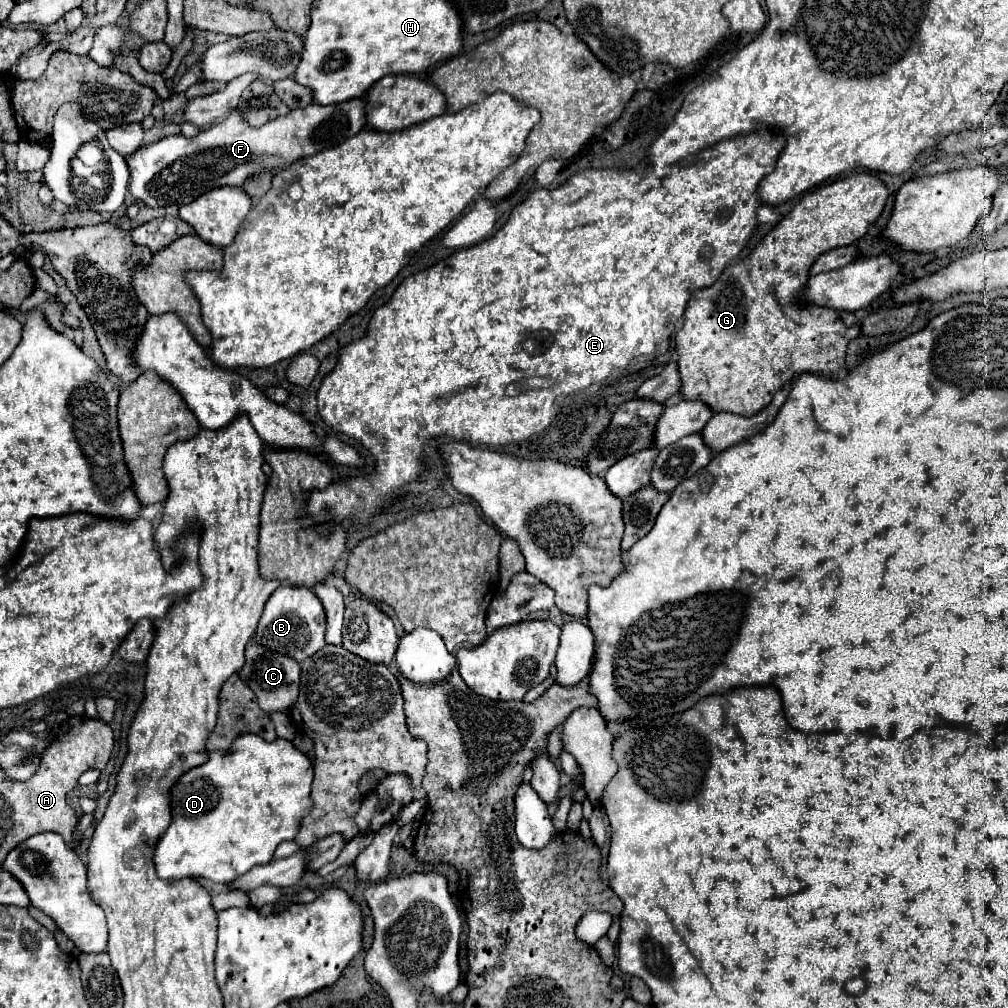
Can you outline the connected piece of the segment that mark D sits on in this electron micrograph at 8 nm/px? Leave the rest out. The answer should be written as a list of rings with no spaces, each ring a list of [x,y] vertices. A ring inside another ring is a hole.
[[[239,735],[227,751],[209,751],[209,761],[187,771],[171,791],[173,821],[155,847],[155,867],[161,879],[205,877],[215,883],[229,883],[245,871],[273,859],[279,843],[295,839],[299,823],[311,811],[313,765],[287,739],[265,741],[257,735]]]

